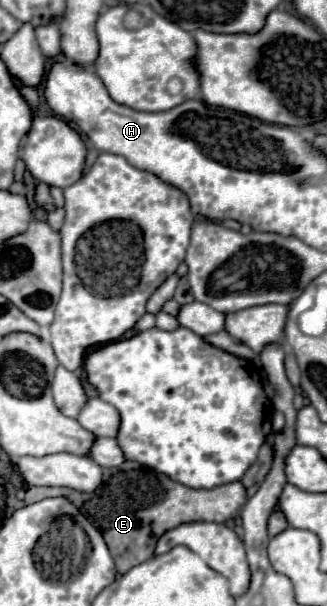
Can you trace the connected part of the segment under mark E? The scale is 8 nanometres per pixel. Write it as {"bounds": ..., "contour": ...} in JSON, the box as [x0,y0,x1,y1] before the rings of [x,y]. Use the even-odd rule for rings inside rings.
{"bounds":[28,461,248,573],"contour":[[[124,461],[116,469],[106,469],[104,485],[92,495],[70,493],[70,489],[64,487],[28,487],[28,503],[58,495],[66,495],[102,531],[118,573],[126,573],[130,567],[150,559],[154,555],[156,541],[164,531],[192,521],[226,523],[228,519],[238,517],[248,499],[246,487],[240,481],[212,489],[192,489],[136,461]]]}

